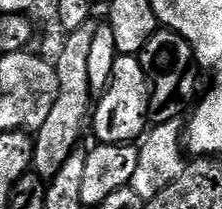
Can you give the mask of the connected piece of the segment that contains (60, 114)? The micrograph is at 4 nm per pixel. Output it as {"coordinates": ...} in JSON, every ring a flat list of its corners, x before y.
{"coordinates":[[89,22,72,30,65,37,62,49,58,52,58,60,54,64,56,74,60,78,60,90,56,98,56,106,52,106,44,126,36,129,34,141,33,171,43,180,49,182,54,175,68,162,70,155,79,147,78,139,82,136,82,127,87,127,88,117,92,112,92,93,88,82,88,57,92,47,92,37,95,36,98,24]]}

